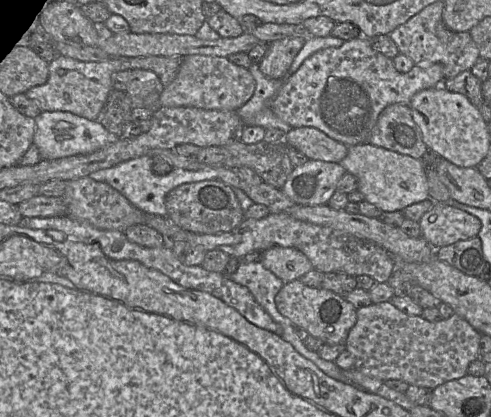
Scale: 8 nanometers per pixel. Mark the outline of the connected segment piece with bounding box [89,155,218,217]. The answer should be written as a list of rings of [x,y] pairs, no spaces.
[[[148,155],[121,162],[110,168],[95,171],[89,178],[104,182],[120,192],[129,202],[147,214],[168,217],[165,199],[168,193],[181,184],[217,179],[214,167],[203,167],[200,170],[184,170],[173,168],[166,175],[158,175],[153,171],[153,158]]]

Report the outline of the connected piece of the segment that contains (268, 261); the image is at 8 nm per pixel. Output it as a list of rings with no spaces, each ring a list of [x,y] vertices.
[[[271,247],[262,252],[260,261],[284,284],[301,279],[302,276],[314,268],[304,253],[291,247]]]

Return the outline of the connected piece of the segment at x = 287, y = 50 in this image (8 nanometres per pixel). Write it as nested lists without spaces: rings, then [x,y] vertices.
[[[286,37],[269,43],[267,53],[259,63],[261,72],[268,78],[283,78],[289,70],[294,58],[304,46],[305,42],[306,41],[303,37]]]

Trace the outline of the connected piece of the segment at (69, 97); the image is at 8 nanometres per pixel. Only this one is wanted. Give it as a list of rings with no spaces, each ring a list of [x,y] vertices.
[[[57,55],[49,63],[49,78],[43,85],[26,92],[29,99],[36,101],[42,111],[71,112],[91,121],[99,121],[109,94],[113,90],[112,75],[119,71],[143,69],[156,73],[164,87],[176,77],[182,58],[185,56],[111,57],[103,62],[83,62]]]

